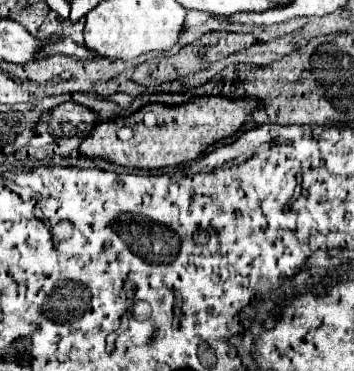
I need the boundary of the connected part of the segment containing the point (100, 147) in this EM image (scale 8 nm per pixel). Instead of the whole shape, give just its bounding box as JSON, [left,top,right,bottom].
[79,96,255,170]

